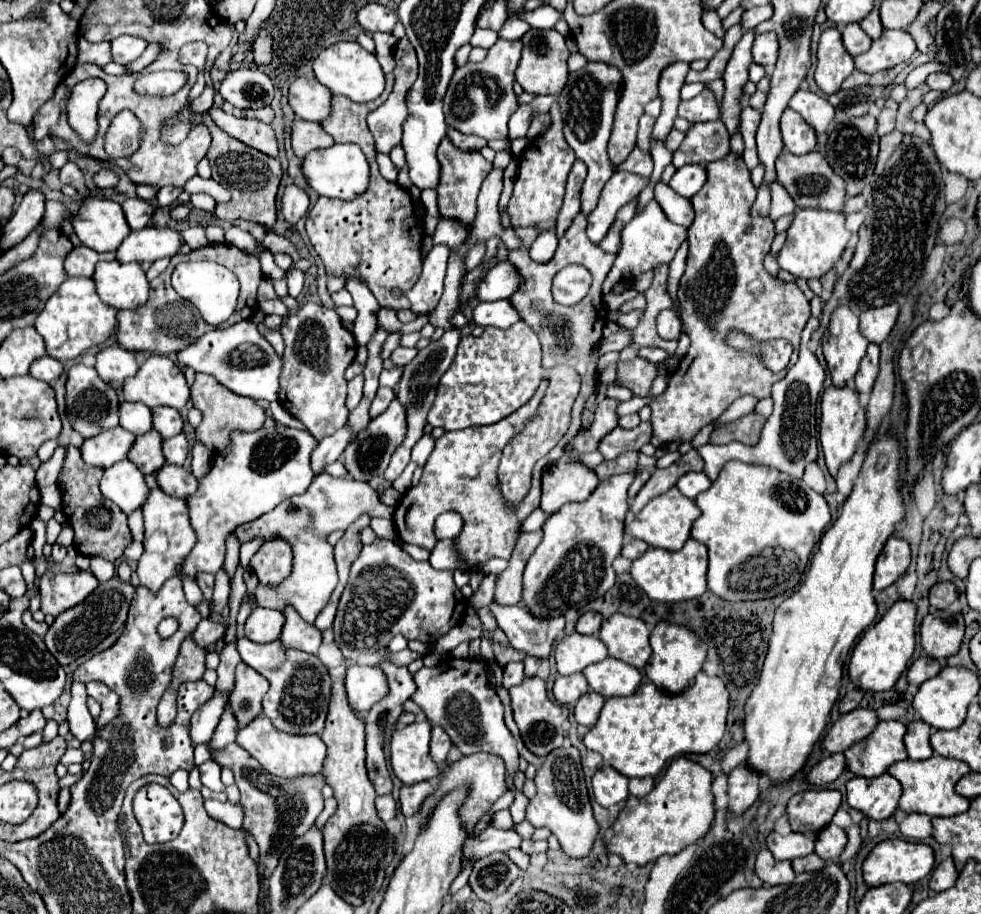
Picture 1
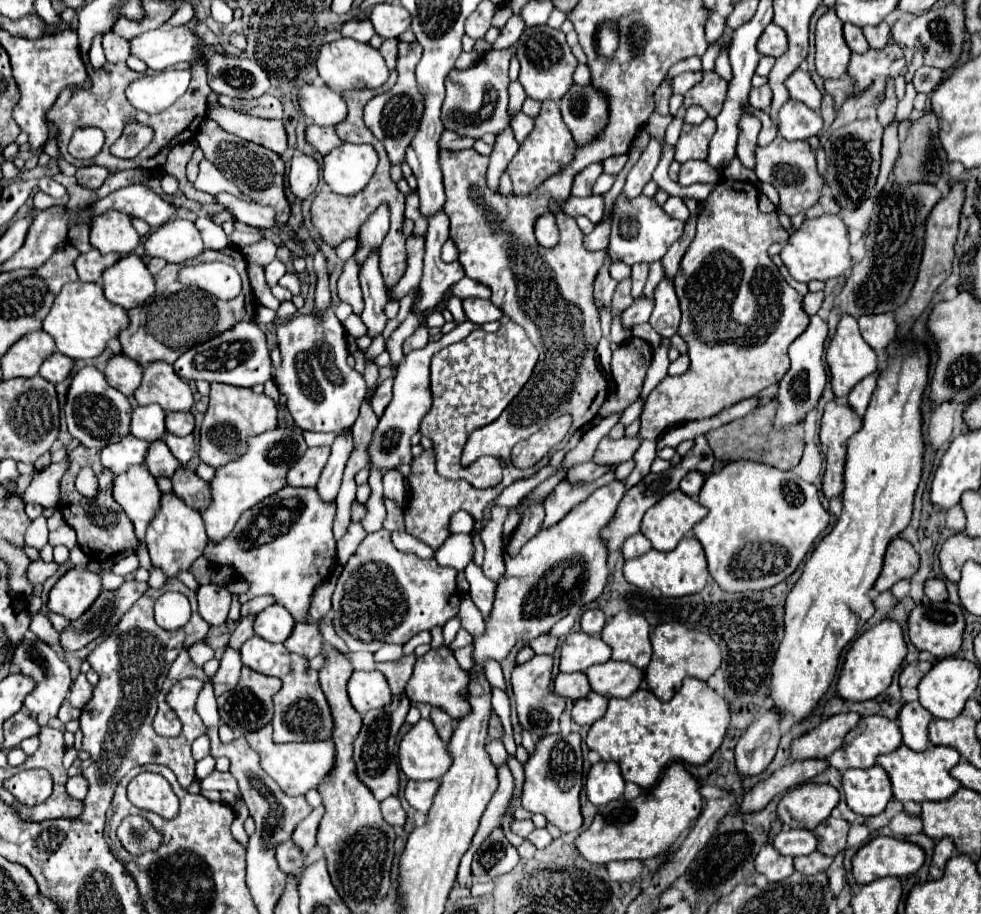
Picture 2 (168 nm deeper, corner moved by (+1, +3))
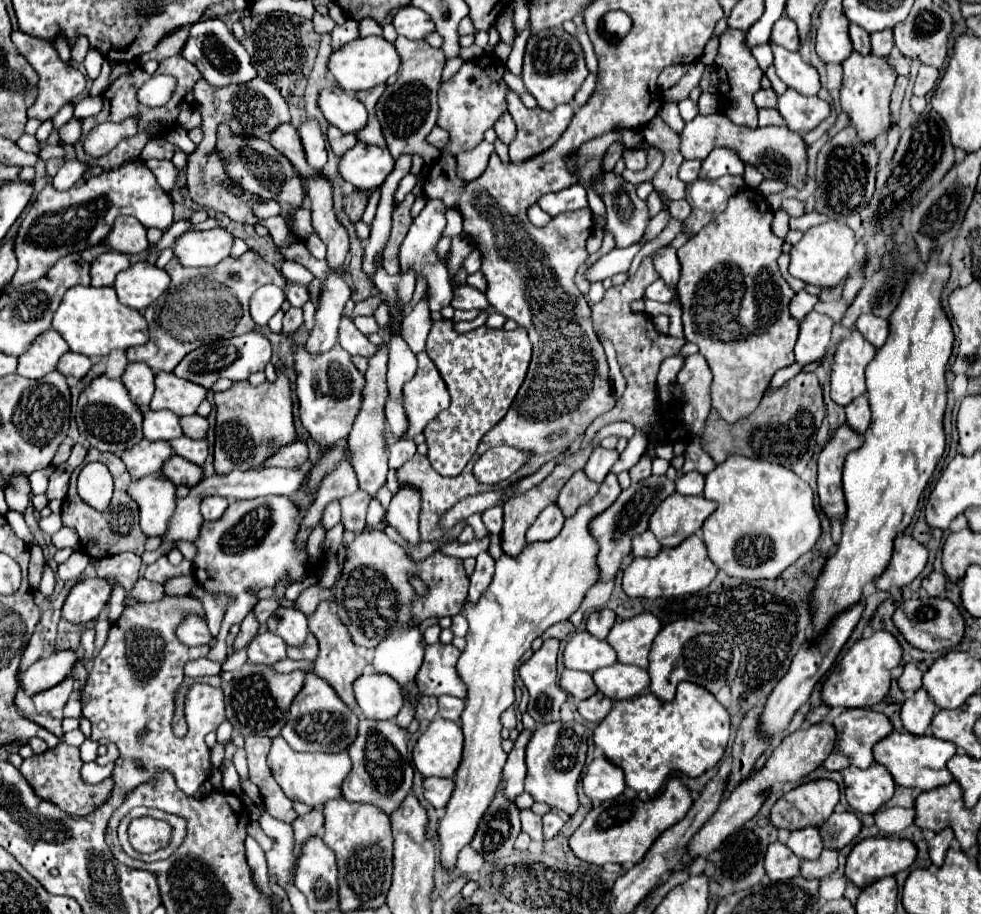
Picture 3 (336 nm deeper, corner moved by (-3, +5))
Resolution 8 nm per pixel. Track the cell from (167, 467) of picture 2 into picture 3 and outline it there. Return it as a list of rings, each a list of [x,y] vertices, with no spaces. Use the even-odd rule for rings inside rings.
[[[172,456],[172,458],[164,464],[162,474],[164,474],[170,482],[174,482],[176,486],[184,484],[184,486],[188,486],[188,488],[194,488],[194,486],[200,484],[200,480],[202,480],[202,468],[196,466],[196,464],[192,464],[192,462],[188,462],[188,460],[184,460],[184,458],[180,458],[180,456]]]

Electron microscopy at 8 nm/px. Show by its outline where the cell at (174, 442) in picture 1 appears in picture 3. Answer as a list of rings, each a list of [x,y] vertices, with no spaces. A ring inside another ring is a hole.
[[[180,436],[180,438],[170,440],[170,446],[178,456],[182,456],[188,462],[194,462],[198,466],[204,466],[204,462],[208,458],[208,442],[206,440],[192,440],[192,438]]]

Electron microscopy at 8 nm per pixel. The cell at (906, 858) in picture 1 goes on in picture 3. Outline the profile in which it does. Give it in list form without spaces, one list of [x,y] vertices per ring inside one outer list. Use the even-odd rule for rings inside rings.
[[[866,838],[846,858],[844,874],[858,888],[906,870],[916,858],[916,846],[902,838]]]

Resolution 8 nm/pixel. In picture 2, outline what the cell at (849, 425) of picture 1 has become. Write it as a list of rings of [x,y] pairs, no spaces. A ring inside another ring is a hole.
[[[830,400],[824,408],[820,442],[826,448],[826,472],[824,472],[824,494],[830,500],[832,496],[842,494],[844,486],[844,462],[846,462],[846,442],[858,432],[862,418],[852,410],[852,406]]]

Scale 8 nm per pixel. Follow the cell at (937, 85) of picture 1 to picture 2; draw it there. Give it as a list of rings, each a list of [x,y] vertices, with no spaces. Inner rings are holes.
[[[922,66],[922,68],[916,70],[916,74],[912,78],[912,84],[914,84],[916,92],[930,94],[942,82],[942,76],[944,76],[944,72],[940,72],[938,68],[934,68],[934,66]]]

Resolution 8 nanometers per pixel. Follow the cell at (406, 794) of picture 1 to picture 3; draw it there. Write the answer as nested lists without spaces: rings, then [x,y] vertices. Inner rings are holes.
[[[426,778],[424,780],[424,798],[434,808],[444,808],[454,792],[454,780],[452,778]]]

